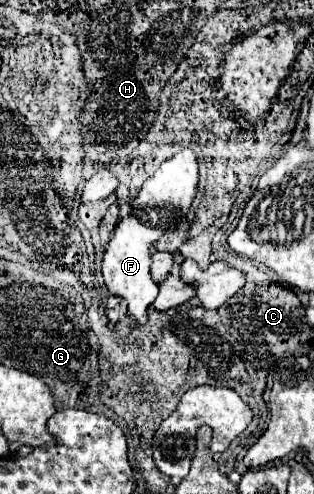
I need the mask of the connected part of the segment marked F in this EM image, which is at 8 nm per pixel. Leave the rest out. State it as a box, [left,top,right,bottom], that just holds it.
[103,149,199,325]

